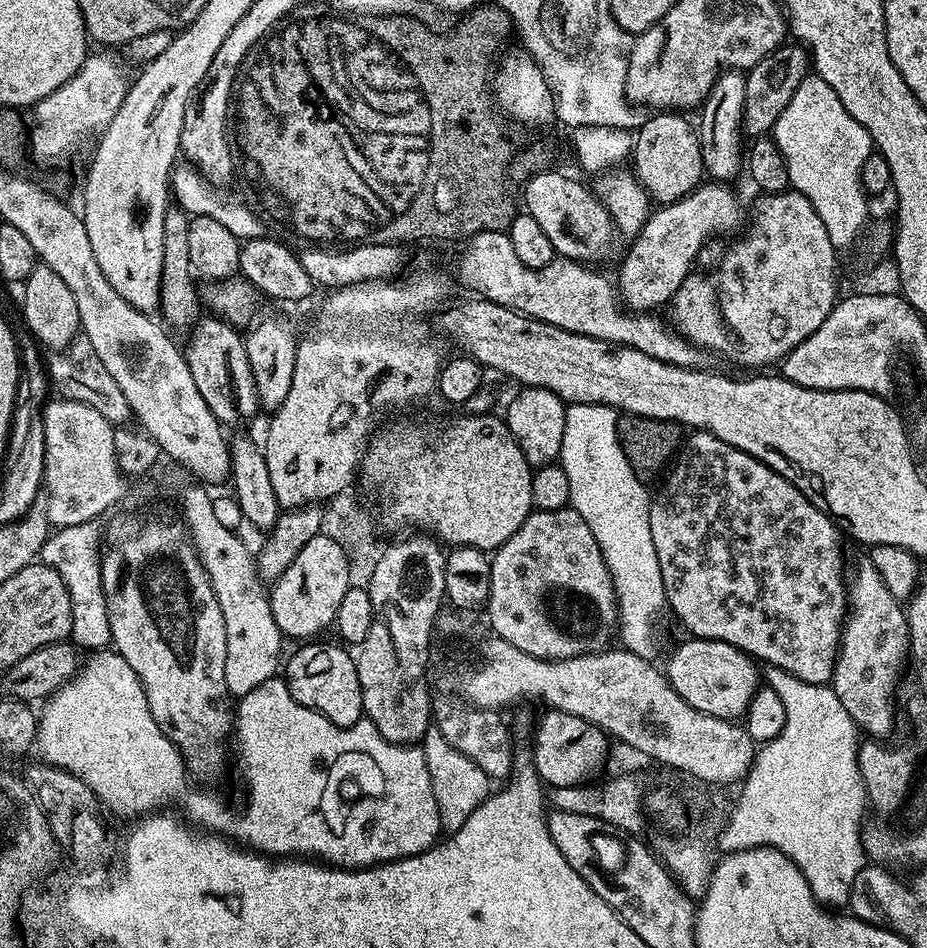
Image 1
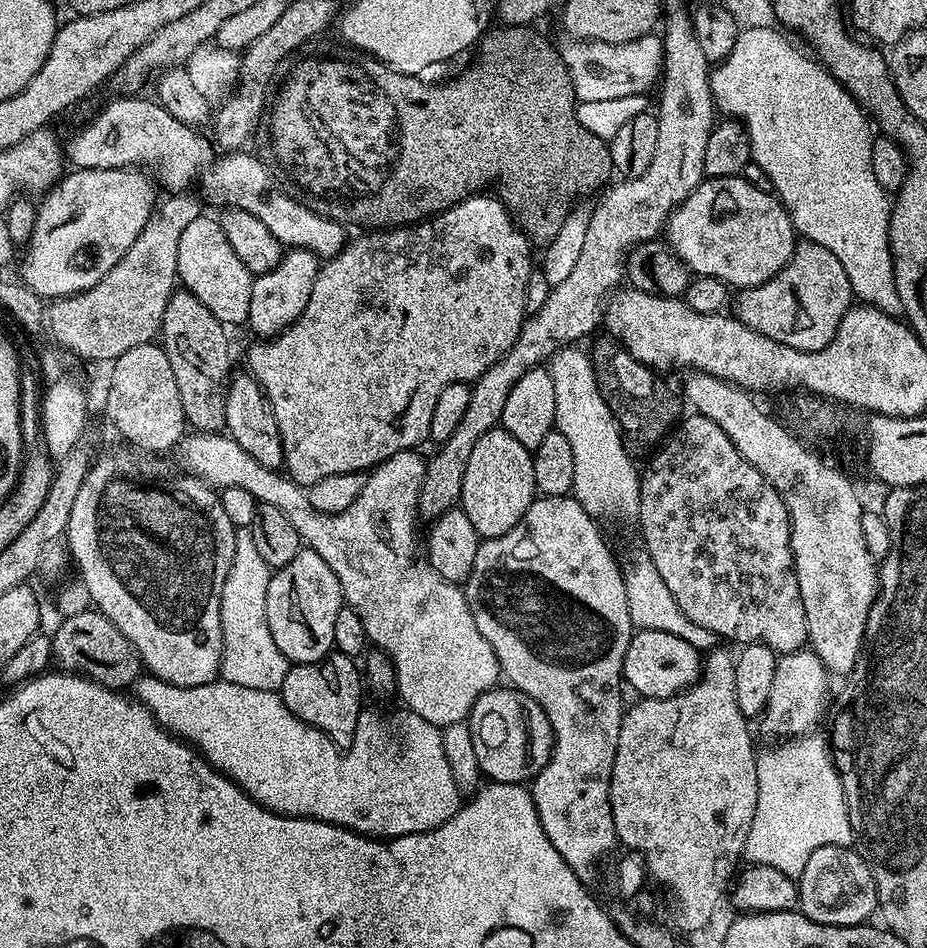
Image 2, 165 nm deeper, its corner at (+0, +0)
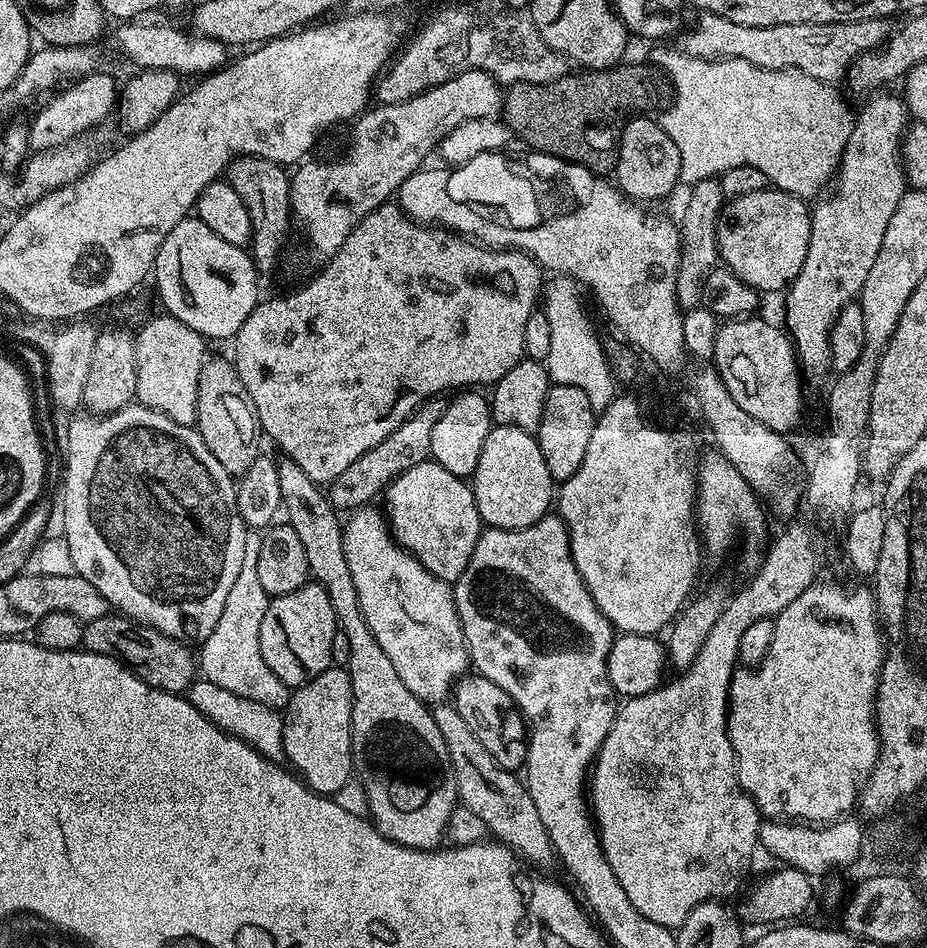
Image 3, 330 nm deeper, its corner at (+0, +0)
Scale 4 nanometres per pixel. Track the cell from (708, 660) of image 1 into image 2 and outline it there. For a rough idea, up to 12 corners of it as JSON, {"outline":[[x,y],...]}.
{"outline":[[639,630],[623,683],[645,700],[670,698],[700,678],[695,644]]}

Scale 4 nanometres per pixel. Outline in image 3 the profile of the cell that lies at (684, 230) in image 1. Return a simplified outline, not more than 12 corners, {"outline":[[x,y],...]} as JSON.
{"outline":[[766,187],[733,196],[720,260],[757,293],[806,262],[812,214]]}

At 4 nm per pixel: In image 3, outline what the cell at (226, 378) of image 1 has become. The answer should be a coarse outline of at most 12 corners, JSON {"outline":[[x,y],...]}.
{"outline":[[287,458],[286,523],[350,642],[352,766],[372,825],[433,851],[458,806],[432,708],[370,634],[341,513]]}

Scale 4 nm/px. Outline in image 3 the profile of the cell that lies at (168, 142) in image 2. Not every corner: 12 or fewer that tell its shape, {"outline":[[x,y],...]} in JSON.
{"outline":[[103,70],[61,87],[28,124],[45,152],[89,135],[115,113],[118,80]]}

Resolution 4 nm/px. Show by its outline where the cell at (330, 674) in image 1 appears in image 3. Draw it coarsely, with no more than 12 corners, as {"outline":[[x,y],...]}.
{"outline":[[333,666],[289,695],[283,759],[313,792],[354,776],[352,687]]}

